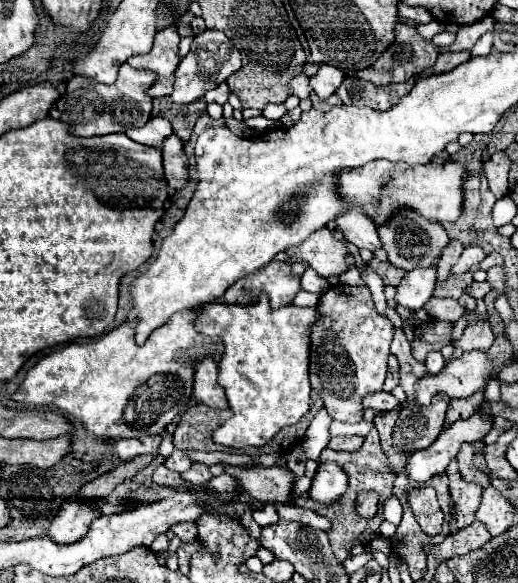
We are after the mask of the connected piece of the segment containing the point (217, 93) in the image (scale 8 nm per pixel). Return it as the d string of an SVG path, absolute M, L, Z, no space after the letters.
M220 84L220 86L212 88L212 90L208 90L208 92L204 94L204 100L206 100L208 104L210 104L210 102L216 102L216 104L224 104L224 102L228 100L228 92L230 92L228 84Z

